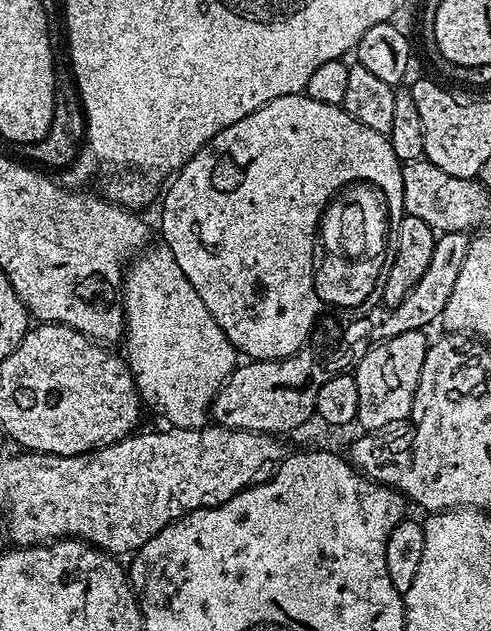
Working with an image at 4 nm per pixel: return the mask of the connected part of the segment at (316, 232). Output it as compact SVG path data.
M300 93L277 97L261 109L249 113L249 117L241 117L241 121L233 121L233 125L221 129L221 133L217 133L217 137L209 140L184 167L179 168L177 174L172 178L176 179L172 181L171 188L168 189L167 196L163 199L163 237L161 239L172 250L177 264L181 265L181 269L184 270L185 277L200 294L209 313L216 319L217 325L224 330L225 337L235 346L240 356L251 361L270 361L284 359L297 353L299 351L297 345L304 345L311 338L311 332L316 326L315 318L318 317L319 310L324 310L321 283L329 283L329 289L331 289L333 281L337 285L337 261L341 261L341 265L355 267L357 275L369 275L369 283L371 283L373 269L375 269L373 279L378 279L377 271L385 271L389 263L389 255L381 255L381 251L379 251L379 255L375 257L373 251L367 251L365 235L373 235L373 233L367 233L365 219L361 219L361 211L355 205L349 205L349 211L353 209L353 213L347 211L347 217L345 215L341 217L341 225L345 227L345 237L347 237L345 247L331 247L331 251L325 255L325 219L327 219L325 215L329 209L325 203L327 203L327 195L332 190L335 190L333 195L337 195L337 185L343 185L345 181L349 181L349 177L355 177L355 167L365 165L367 155L373 155L377 151L387 151L389 148L391 148L391 140L388 136L377 133L377 129L369 129L369 125L363 125L361 121L354 119L347 112L346 107L327 105L325 101L313 101L313 97Z

